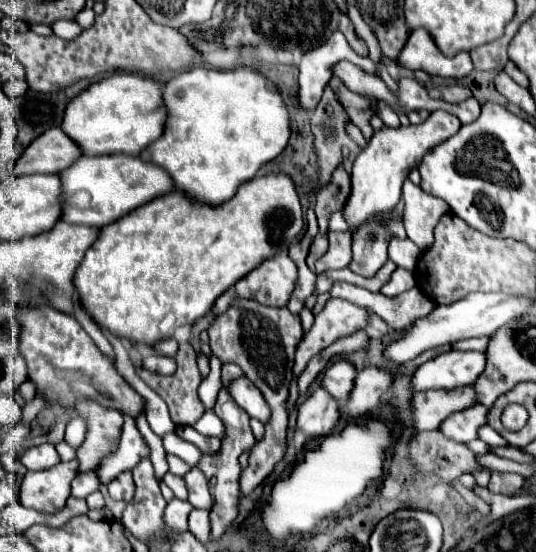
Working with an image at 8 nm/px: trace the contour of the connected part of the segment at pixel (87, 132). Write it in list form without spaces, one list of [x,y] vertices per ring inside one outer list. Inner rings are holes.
[[[127,72],[113,74],[93,82],[67,104],[61,130],[79,146],[83,156],[139,156],[139,152],[155,142],[163,132],[167,112],[163,108],[161,90],[163,84],[155,82],[153,78]]]

